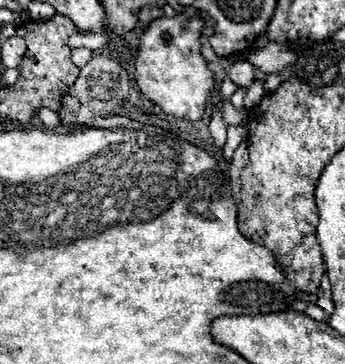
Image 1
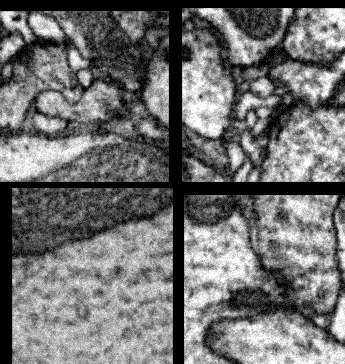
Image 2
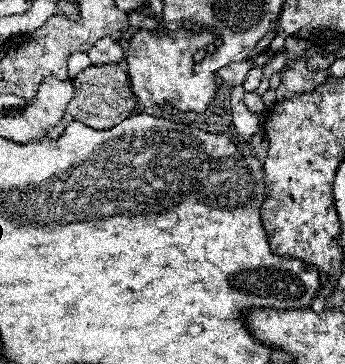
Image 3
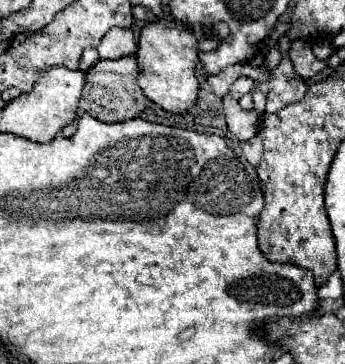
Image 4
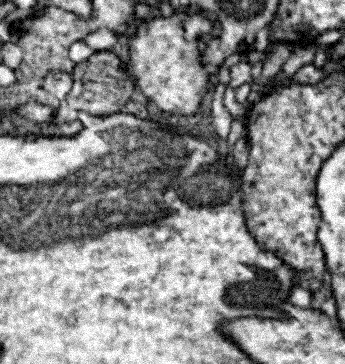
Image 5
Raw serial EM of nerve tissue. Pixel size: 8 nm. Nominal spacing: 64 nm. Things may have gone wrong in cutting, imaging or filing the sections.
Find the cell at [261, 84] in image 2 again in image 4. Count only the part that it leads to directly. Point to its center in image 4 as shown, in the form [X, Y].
[244, 85]

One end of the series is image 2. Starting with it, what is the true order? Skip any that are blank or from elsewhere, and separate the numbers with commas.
2, 1, 5, 3, 4

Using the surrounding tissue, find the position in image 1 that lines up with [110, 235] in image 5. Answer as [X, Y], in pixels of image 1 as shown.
[109, 234]

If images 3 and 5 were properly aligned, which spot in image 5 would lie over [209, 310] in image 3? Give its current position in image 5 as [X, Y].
[208, 324]

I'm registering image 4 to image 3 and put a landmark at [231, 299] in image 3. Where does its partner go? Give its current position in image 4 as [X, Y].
[222, 305]

